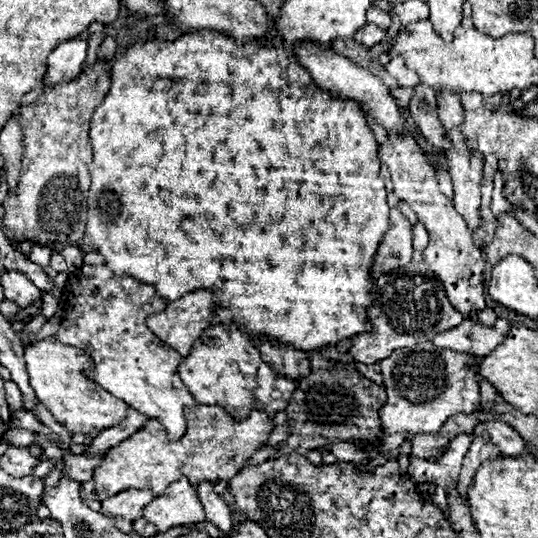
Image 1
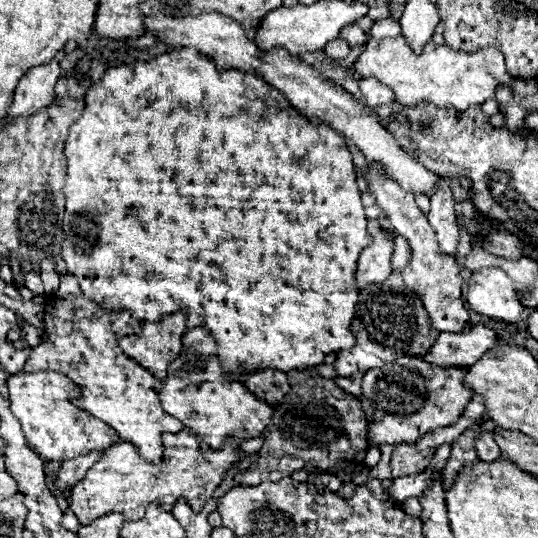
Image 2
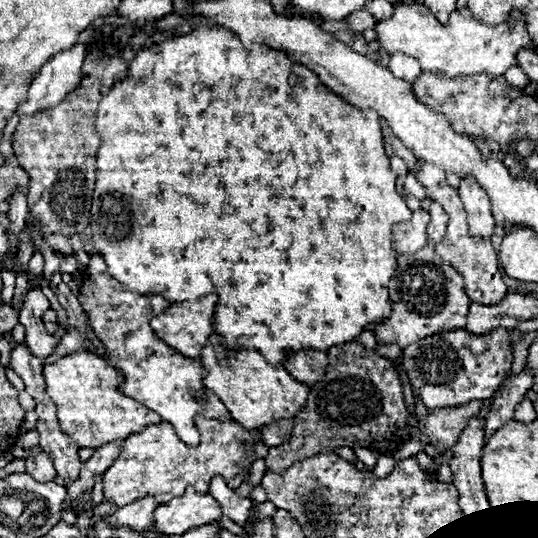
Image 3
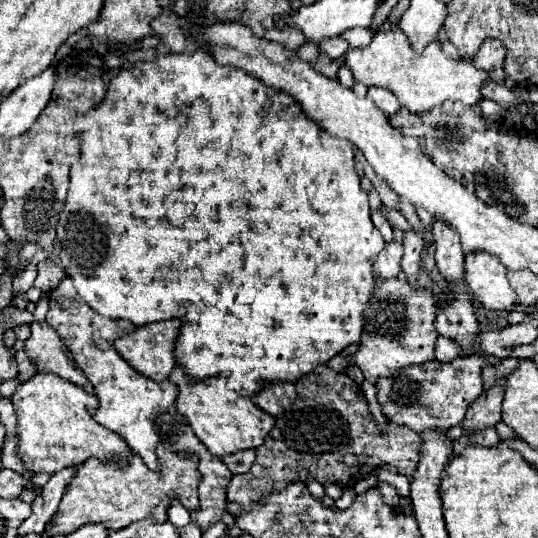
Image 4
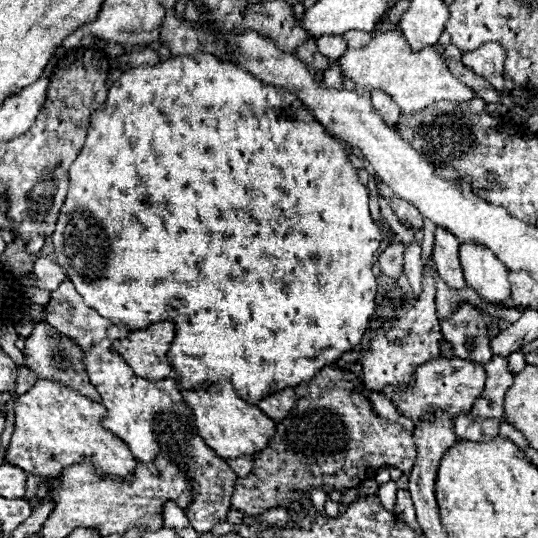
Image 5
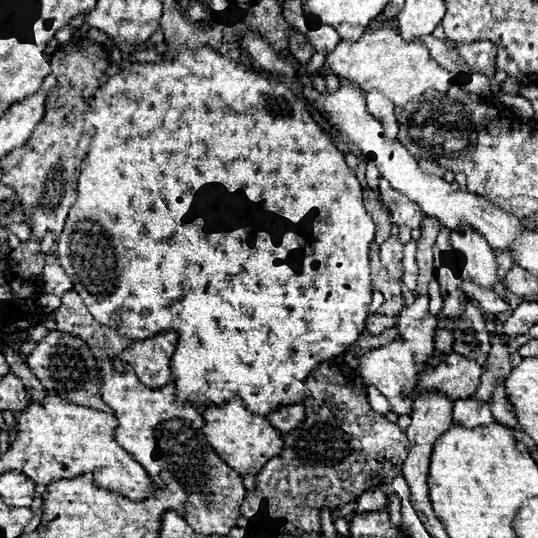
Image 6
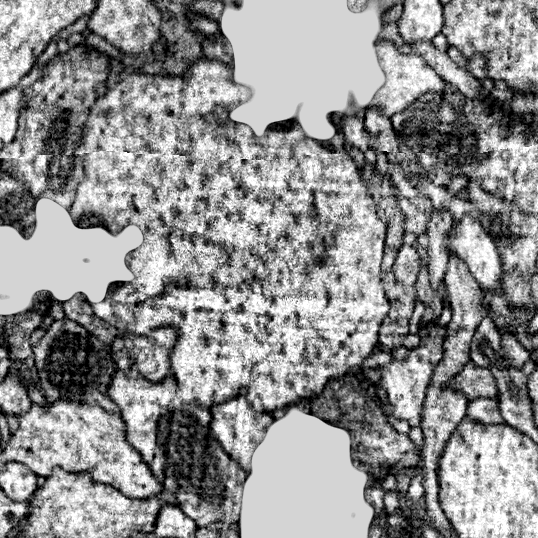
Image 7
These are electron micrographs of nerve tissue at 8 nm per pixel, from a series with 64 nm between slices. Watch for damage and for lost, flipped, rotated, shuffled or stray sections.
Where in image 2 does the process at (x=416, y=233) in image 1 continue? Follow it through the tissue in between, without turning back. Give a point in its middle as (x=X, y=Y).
(x=401, y=253)

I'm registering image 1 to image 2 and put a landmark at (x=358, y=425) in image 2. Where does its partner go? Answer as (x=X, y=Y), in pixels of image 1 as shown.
(x=378, y=409)

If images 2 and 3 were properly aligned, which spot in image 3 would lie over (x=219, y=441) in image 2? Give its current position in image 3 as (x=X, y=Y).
(x=255, y=417)

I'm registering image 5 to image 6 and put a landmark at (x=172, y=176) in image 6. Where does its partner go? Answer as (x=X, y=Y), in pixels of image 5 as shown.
(x=177, y=183)

